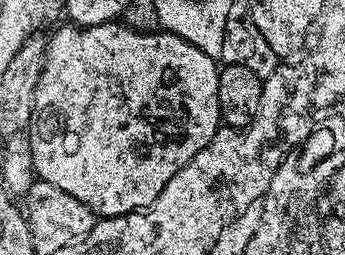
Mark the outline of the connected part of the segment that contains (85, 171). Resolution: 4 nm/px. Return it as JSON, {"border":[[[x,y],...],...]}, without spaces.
{"border":[[[117,20],[84,28],[72,24],[64,25],[53,35],[48,35],[45,63],[33,97],[33,114],[29,117],[27,137],[34,175],[42,182],[55,184],[55,188],[63,188],[63,192],[68,192],[75,196],[75,200],[87,204],[87,208],[101,218],[114,218],[120,214],[130,214],[132,210],[143,210],[153,203],[159,192],[163,192],[167,180],[171,180],[171,176],[175,176],[175,172],[179,172],[179,168],[183,168],[183,164],[187,164],[187,160],[191,160],[195,152],[207,148],[215,132],[223,125],[219,108],[218,63],[211,56],[207,56],[207,52],[195,48],[195,44],[168,32],[135,32]]]}

